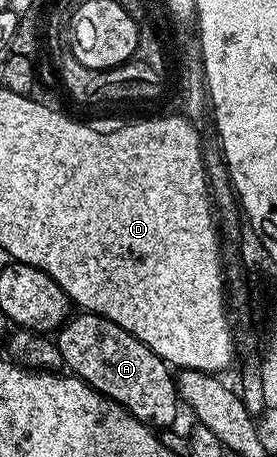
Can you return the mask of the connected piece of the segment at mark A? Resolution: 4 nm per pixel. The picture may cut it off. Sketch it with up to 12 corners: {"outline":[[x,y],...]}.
{"outline":[[108,318],[57,331],[64,367],[147,426],[181,401],[167,363]]}

